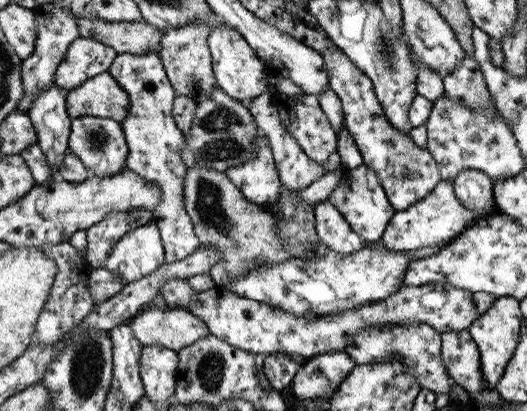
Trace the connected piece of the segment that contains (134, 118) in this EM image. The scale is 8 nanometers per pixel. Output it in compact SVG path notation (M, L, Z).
M160 49L148 55L118 55L107 72L113 75L120 87L131 96L130 113L122 122L130 149L127 170L136 172L146 182L155 184L161 190L161 201L154 207L152 219L159 228L165 262L176 262L194 252L200 242L194 232L190 215L185 211L183 180L187 168L182 162L185 136L175 123L176 91L172 89L168 76L165 75Z

